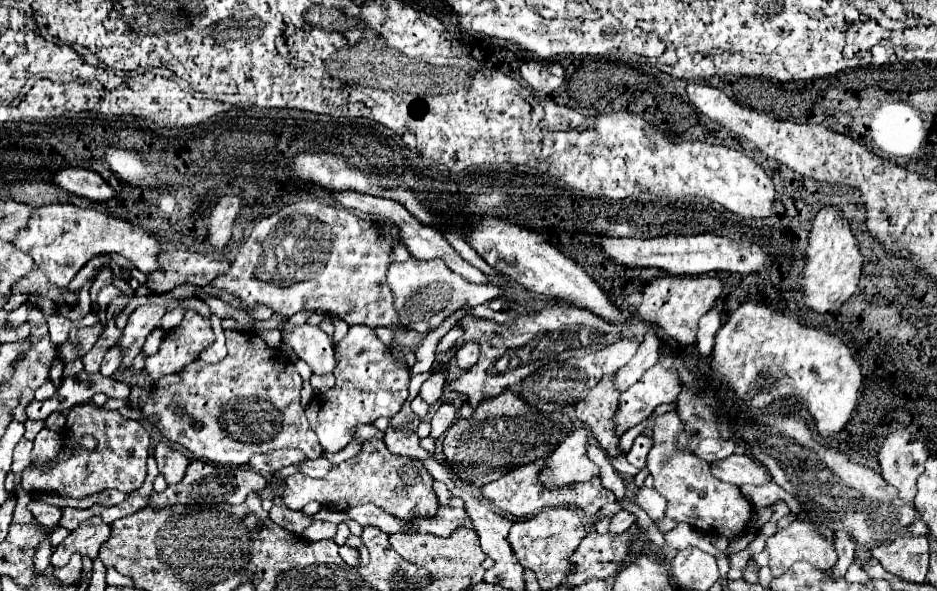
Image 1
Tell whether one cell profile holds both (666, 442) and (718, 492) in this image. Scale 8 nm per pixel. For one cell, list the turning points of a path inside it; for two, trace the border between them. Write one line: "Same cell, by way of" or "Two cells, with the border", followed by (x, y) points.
Same cell, by way of (692, 478)

